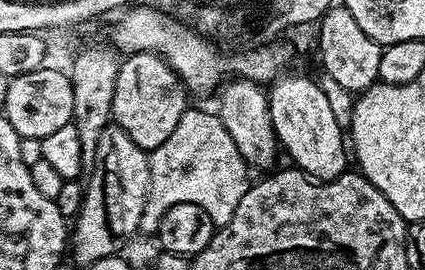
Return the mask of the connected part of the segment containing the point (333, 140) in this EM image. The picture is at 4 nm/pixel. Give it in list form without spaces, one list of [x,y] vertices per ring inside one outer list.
[[[283,73],[274,79],[268,86],[270,100],[270,115],[272,116],[272,128],[278,137],[278,145],[291,158],[293,165],[303,170],[309,178],[316,182],[331,182],[341,174],[347,173],[346,158],[348,162],[348,142],[344,137],[344,126],[338,123],[338,114],[330,103],[330,98],[310,78],[302,74]]]

